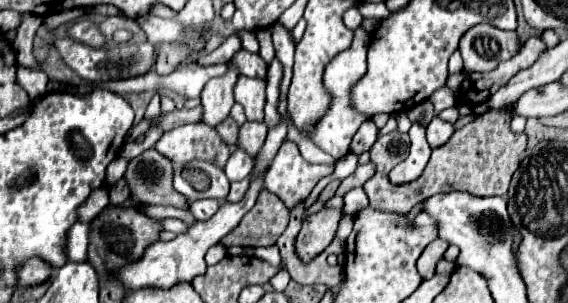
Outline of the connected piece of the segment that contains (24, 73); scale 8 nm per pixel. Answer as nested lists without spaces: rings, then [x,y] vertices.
[[[18,67],[18,83],[28,91],[30,99],[38,99],[46,93],[46,73],[42,69]]]

